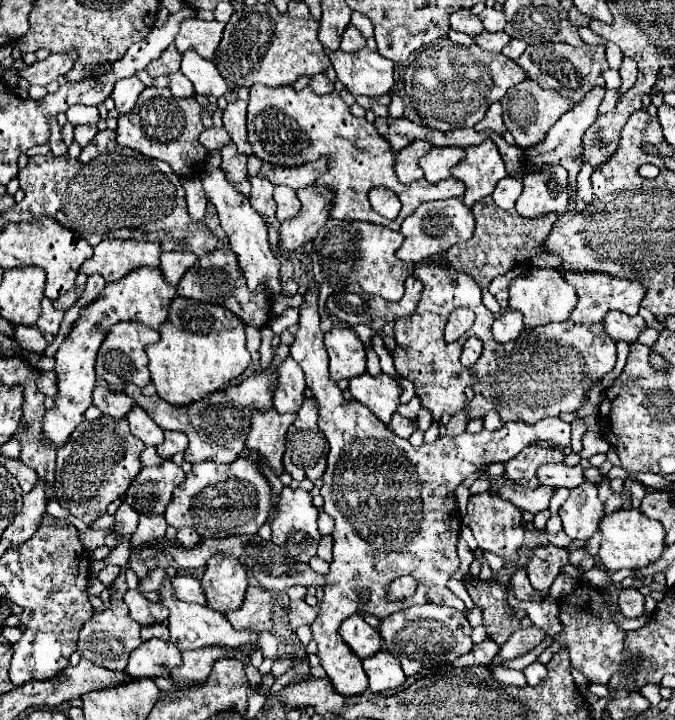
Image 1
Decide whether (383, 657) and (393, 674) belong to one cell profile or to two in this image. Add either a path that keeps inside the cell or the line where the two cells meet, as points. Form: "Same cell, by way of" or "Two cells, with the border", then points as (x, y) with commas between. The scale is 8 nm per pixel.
Same cell, by way of (383, 667)

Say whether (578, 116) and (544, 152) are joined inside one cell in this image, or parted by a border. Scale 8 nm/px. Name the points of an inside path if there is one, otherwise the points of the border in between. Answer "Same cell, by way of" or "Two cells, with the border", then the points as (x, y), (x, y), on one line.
Same cell, by way of (557, 132)

